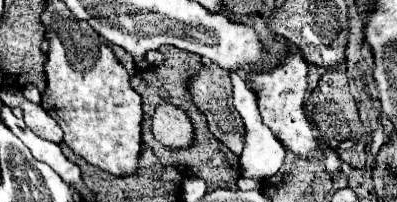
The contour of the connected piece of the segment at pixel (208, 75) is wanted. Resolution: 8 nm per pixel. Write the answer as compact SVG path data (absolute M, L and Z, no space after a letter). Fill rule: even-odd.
M202 60L198 72L190 80L190 94L198 110L206 116L208 128L214 134L216 140L220 140L228 150L232 150L236 156L242 152L242 134L244 134L244 124L232 106L232 84L230 84L230 72L226 68L218 68L218 64L212 64L208 60Z

